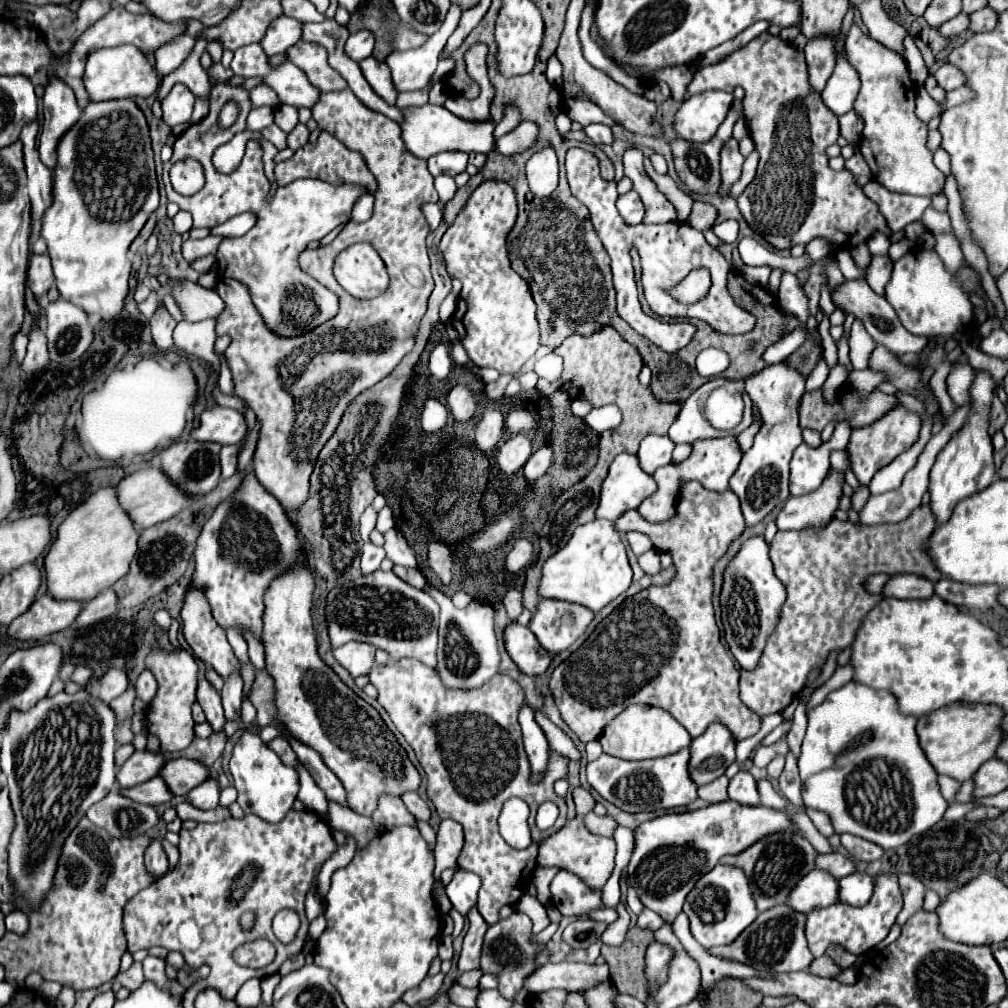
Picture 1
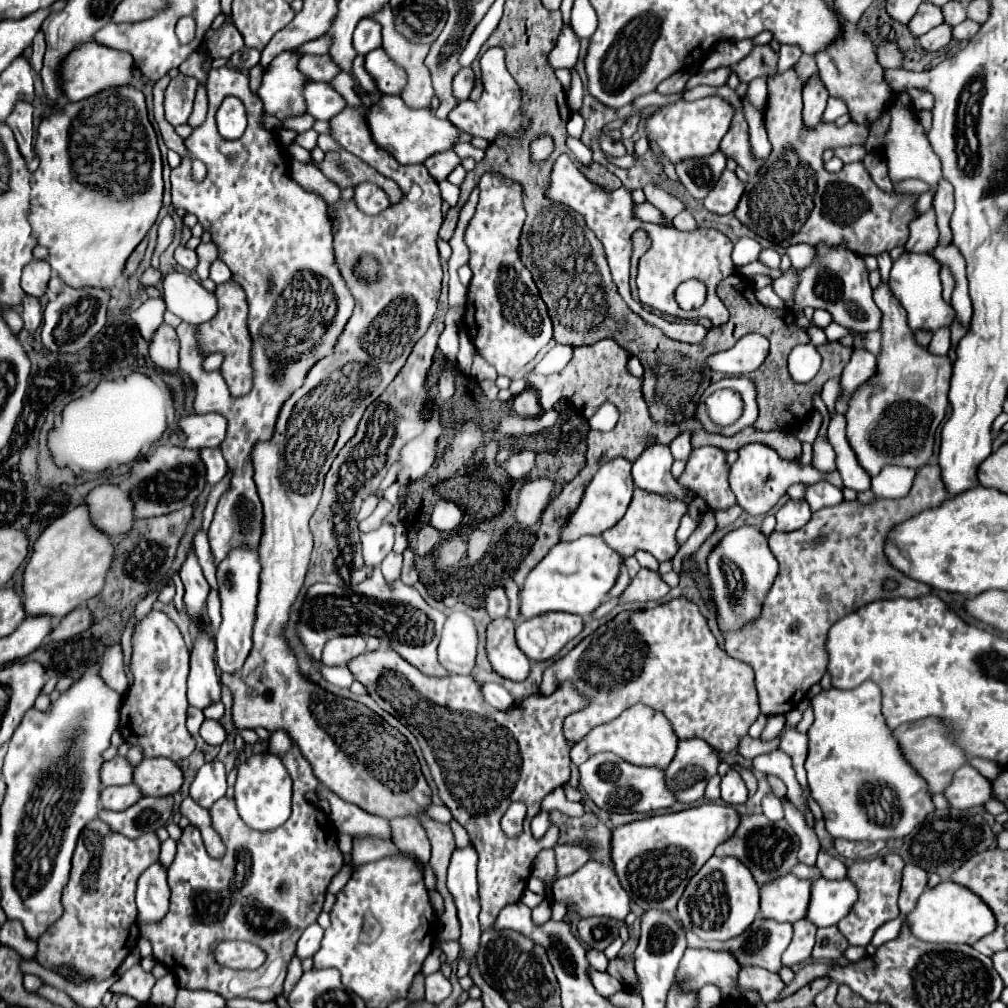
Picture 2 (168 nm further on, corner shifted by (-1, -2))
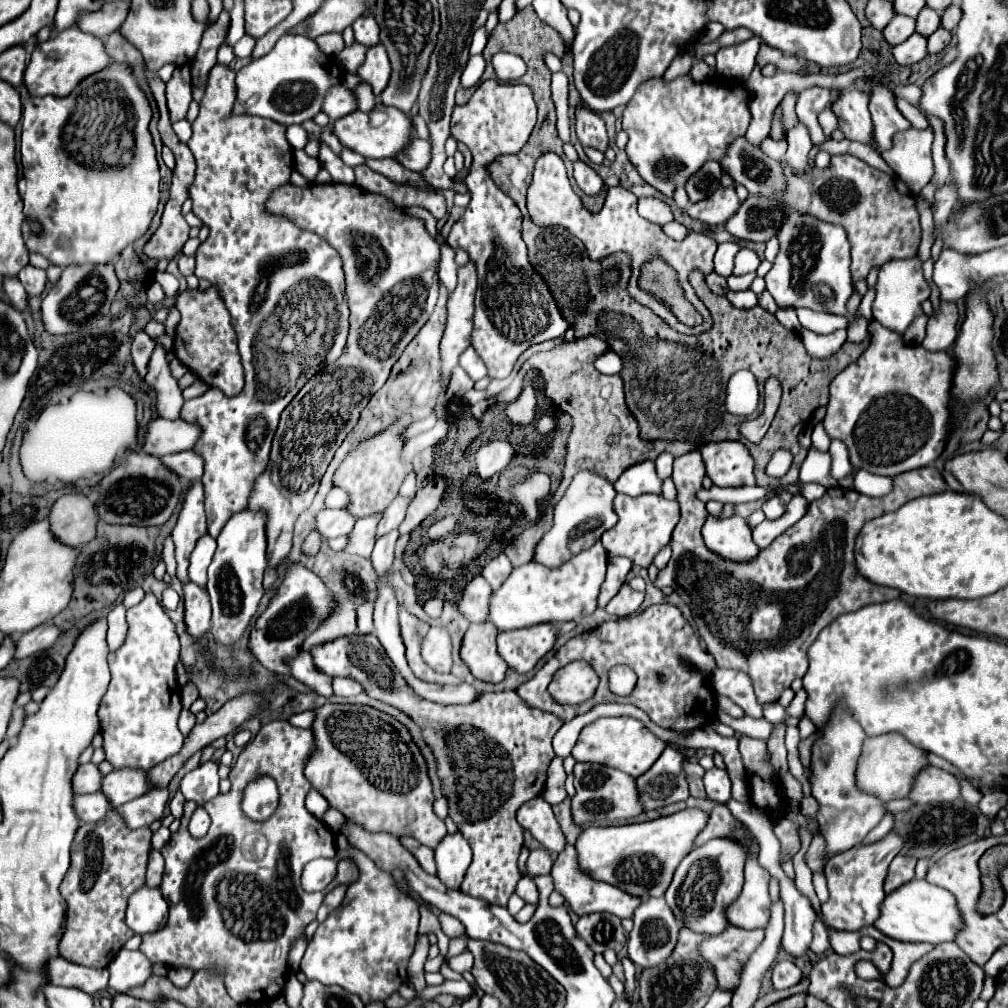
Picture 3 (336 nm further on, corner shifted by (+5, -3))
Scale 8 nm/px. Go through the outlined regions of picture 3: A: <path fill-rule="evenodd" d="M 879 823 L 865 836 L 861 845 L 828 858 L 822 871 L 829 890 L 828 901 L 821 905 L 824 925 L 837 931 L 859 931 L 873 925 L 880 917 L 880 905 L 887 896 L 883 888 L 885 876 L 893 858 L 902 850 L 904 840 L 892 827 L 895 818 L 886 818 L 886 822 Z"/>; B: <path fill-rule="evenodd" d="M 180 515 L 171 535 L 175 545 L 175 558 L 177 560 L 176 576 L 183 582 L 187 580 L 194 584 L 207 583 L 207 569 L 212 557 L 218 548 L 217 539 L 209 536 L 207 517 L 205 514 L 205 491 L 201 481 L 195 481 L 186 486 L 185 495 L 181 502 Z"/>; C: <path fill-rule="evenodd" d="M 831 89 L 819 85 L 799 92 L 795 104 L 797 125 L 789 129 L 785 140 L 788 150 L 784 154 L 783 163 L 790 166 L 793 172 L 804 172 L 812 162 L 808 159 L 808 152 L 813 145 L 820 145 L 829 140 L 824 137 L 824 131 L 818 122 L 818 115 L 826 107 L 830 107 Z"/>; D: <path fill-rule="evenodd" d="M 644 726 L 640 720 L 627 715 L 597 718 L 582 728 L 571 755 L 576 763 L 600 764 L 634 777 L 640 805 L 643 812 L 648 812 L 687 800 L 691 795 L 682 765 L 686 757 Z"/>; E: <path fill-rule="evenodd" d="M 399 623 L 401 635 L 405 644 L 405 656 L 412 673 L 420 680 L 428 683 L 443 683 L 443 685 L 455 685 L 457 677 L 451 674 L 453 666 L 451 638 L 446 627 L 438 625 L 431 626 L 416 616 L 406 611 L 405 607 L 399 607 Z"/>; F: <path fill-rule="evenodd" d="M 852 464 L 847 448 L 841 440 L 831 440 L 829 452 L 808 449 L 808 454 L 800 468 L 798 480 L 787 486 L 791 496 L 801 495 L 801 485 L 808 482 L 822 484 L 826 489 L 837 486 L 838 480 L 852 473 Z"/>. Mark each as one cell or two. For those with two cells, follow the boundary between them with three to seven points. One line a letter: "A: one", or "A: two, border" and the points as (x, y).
A: two, border (893, 829), (875, 841), (861, 844)
B: two, border (208, 534), (206, 533), (197, 541), (189, 555), (186, 570), (188, 579)
C: two, border (797, 121), (799, 120), (807, 129), (813, 144)
D: two, border (667, 745), (651, 765), (635, 778)
E: two, border (431, 626), (420, 640), (420, 655), (427, 665), (438, 672), (450, 673)
F: two, border (829, 452), (830, 463), (828, 472), (837, 481)

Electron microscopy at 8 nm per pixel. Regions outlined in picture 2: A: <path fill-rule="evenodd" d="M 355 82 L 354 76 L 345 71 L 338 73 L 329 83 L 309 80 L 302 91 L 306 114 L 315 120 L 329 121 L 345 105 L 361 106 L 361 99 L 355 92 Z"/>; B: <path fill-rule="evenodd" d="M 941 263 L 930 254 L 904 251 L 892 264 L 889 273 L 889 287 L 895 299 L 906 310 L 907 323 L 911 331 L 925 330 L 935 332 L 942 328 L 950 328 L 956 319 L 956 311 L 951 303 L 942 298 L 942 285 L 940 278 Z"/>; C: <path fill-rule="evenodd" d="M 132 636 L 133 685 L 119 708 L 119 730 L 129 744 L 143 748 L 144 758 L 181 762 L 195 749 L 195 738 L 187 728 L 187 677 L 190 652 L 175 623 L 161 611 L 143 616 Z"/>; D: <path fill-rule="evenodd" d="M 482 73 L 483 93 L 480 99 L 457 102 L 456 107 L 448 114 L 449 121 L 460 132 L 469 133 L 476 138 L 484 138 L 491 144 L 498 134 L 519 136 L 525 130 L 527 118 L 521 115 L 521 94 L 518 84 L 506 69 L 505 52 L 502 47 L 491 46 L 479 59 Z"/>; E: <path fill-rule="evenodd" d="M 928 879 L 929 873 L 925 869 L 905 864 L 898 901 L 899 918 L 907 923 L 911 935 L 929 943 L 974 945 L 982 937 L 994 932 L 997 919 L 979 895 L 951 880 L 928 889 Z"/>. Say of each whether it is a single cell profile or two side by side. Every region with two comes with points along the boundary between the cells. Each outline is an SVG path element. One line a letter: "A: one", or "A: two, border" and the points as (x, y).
A: two, border (328, 84), (339, 94), (347, 104)
B: one
C: one
D: one
E: two, border (926, 888), (916, 904), (904, 920)

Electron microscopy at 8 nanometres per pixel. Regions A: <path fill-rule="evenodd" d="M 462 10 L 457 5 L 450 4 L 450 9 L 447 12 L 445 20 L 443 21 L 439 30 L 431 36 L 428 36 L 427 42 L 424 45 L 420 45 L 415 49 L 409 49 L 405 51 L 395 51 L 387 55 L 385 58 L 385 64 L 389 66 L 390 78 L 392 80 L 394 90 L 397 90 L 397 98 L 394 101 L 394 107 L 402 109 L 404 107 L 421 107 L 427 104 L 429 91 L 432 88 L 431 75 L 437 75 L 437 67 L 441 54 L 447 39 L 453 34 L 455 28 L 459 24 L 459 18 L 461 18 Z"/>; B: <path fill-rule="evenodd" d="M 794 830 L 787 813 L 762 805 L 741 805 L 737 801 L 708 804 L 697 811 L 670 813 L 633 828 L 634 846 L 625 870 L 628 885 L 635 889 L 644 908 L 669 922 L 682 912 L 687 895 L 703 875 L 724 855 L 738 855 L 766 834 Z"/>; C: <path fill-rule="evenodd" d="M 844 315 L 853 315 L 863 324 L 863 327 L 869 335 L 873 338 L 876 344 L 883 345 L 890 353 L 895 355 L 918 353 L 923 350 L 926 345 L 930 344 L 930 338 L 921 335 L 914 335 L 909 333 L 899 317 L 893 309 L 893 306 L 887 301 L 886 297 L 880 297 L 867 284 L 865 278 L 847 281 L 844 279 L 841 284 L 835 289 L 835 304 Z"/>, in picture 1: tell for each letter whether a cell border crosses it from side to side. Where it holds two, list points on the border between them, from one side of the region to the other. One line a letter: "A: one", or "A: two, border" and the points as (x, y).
A: two, border (431, 83), (426, 84), (422, 88), (398, 92)
B: one
C: one

